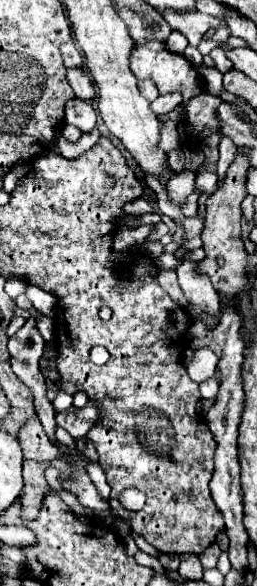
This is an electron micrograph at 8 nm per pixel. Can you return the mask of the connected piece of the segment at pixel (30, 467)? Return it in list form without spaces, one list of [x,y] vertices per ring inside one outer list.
[[[24,461],[24,489],[22,489],[20,497],[24,503],[22,517],[26,517],[26,519],[38,517],[38,511],[42,507],[42,497],[44,497],[44,491],[48,489],[44,471],[46,471],[44,463]]]

